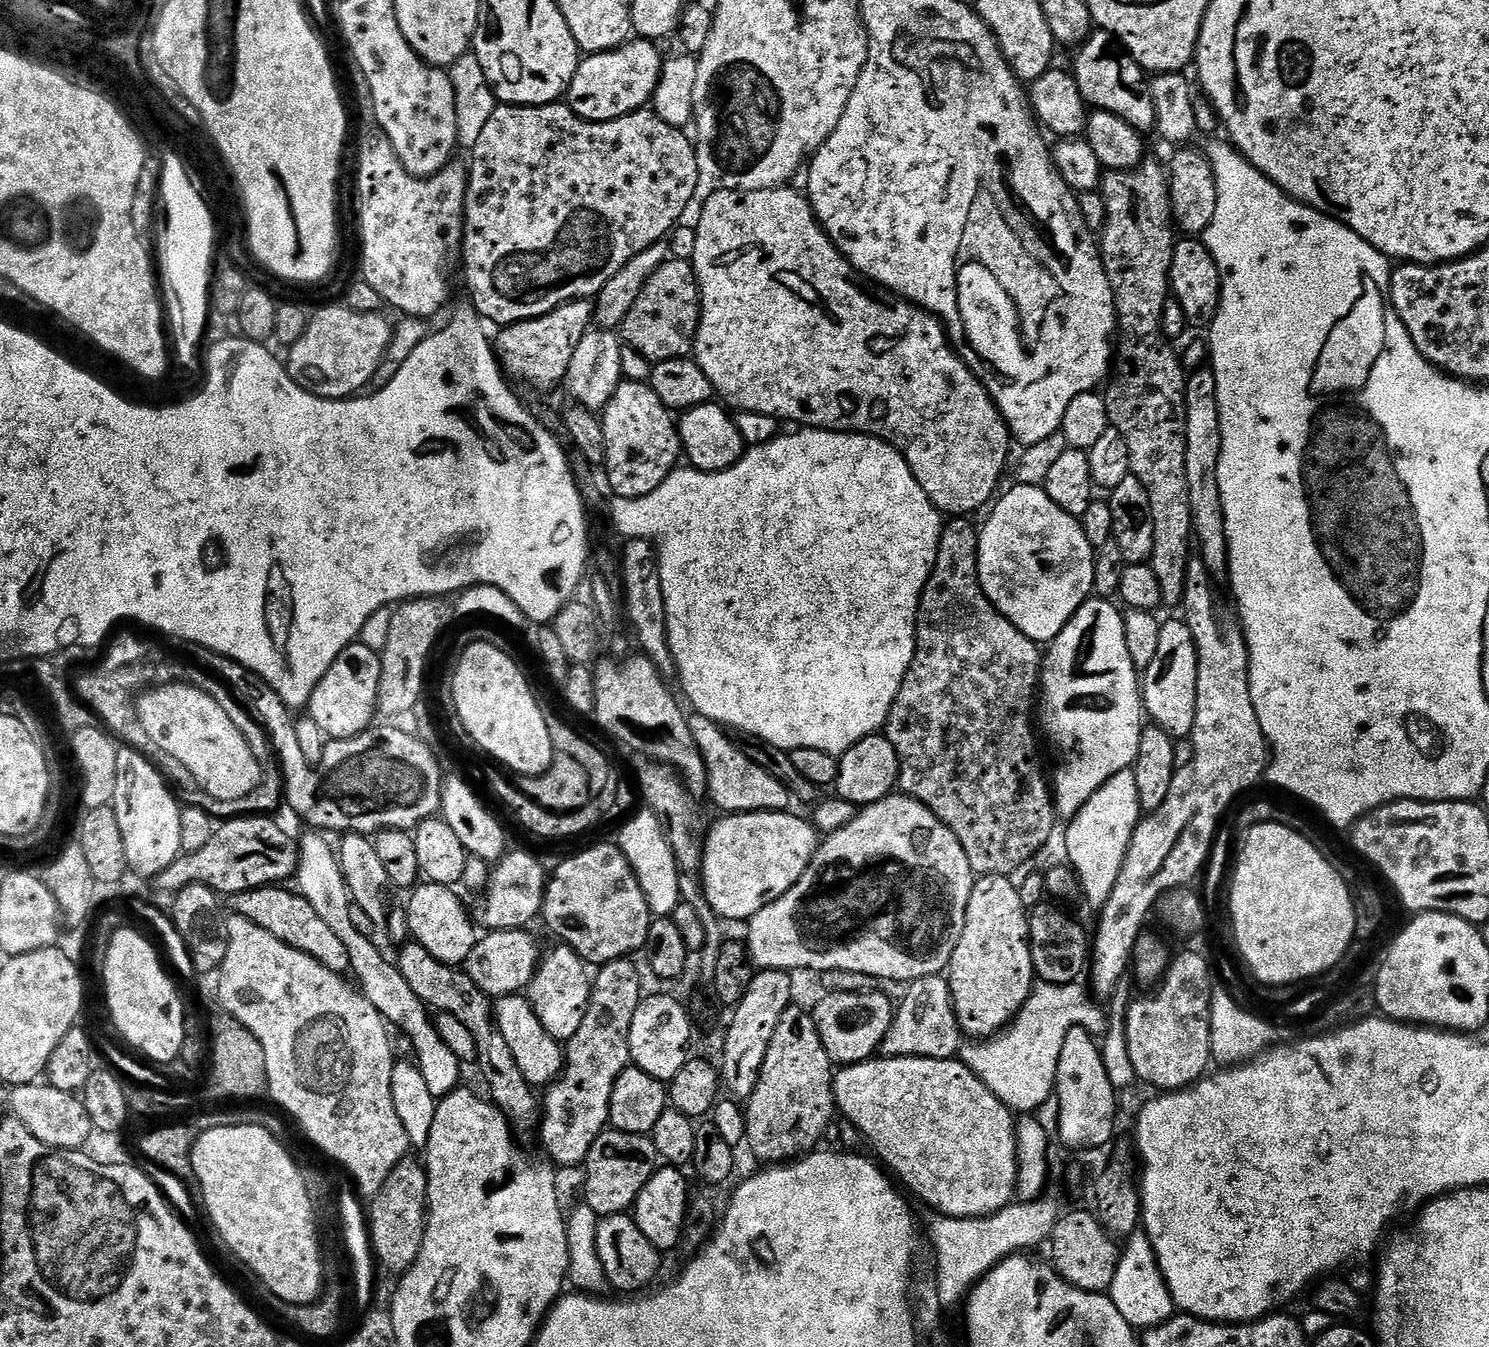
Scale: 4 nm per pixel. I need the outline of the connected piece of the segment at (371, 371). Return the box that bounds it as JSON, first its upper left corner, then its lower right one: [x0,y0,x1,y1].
[286,304,394,400]

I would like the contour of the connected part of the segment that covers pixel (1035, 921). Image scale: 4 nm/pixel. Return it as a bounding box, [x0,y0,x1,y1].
[1028,902,1090,984]

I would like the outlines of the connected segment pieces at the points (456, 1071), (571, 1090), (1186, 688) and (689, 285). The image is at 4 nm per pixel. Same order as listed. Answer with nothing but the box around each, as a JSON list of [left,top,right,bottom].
[[296,830,462,1100],[539,958,642,1165],[1142,619,1198,738],[618,258,700,362]]

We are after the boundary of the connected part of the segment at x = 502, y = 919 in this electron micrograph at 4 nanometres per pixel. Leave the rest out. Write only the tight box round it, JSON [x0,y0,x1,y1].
[474,850,549,932]

